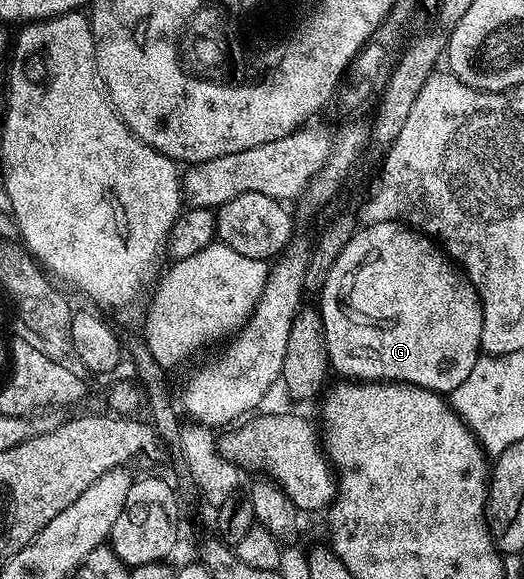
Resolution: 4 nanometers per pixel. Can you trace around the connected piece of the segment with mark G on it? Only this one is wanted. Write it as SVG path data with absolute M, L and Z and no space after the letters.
M397 220L368 224L355 231L348 246L344 246L344 250L340 250L340 258L336 258L336 262L328 274L328 282L324 282L320 297L320 311L324 322L324 338L331 369L342 375L339 377L349 378L354 382L414 384L415 387L426 388L430 392L449 394L456 390L456 386L460 386L460 382L464 382L464 378L468 378L468 374L472 374L472 366L476 366L482 352L482 303L478 292L435 241L419 232L417 228L411 228L409 224Z

